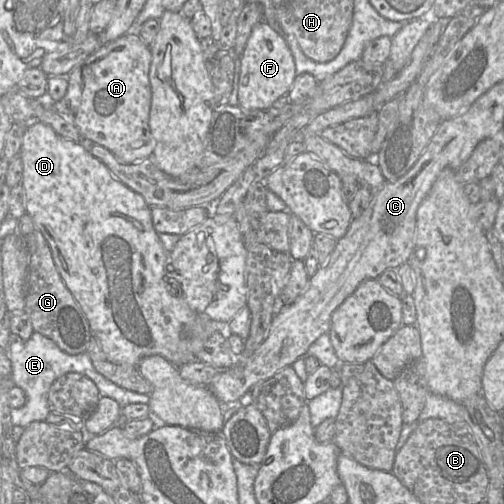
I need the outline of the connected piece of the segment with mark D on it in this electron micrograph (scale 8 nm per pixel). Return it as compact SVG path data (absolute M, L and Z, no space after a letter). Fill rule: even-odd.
M34 121L28 124L24 133L19 157L23 163L21 184L26 194L26 213L31 216L36 227L47 240L61 278L83 311L89 323L92 336L98 340L103 352L111 362L137 366L142 358L160 355L173 365L180 367L184 364L199 361L196 358L199 349L203 346L206 337L215 331L219 331L223 335L225 333L232 335L227 331L228 323L213 321L207 315L192 310L185 299L178 294L176 284L170 278L167 278L169 252L164 248L159 239L159 234L153 227L151 207L145 202L142 195L116 179L107 166L90 153L88 145L85 142L63 138L49 125L40 121Z

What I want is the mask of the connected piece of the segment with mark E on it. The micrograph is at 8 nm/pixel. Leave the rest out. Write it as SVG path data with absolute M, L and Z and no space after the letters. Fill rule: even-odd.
M34 331L26 341L15 339L11 334L11 341L7 352L11 363L11 379L13 384L21 388L26 396L26 402L22 407L17 409L11 408L11 422L14 426L25 428L32 422L45 421L50 413L48 407L49 389L55 380L69 372L81 373L90 378L96 384L101 397L113 398L121 408L133 403L149 404L150 395L124 389L97 372L86 352L77 355L67 354L52 340L38 332Z

